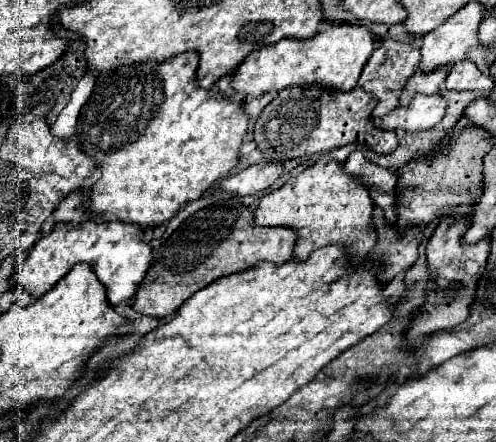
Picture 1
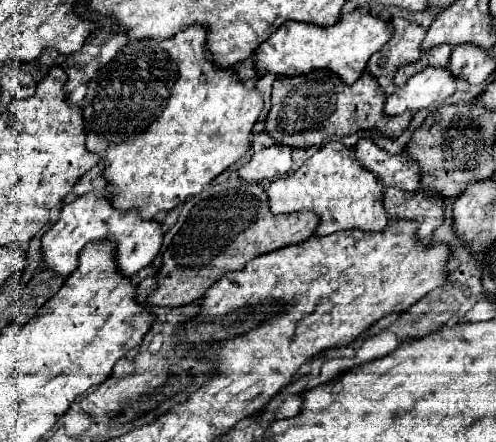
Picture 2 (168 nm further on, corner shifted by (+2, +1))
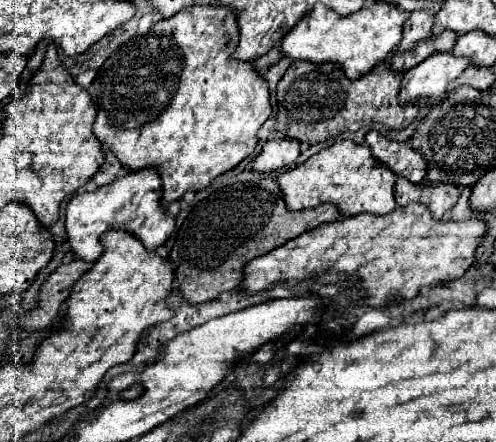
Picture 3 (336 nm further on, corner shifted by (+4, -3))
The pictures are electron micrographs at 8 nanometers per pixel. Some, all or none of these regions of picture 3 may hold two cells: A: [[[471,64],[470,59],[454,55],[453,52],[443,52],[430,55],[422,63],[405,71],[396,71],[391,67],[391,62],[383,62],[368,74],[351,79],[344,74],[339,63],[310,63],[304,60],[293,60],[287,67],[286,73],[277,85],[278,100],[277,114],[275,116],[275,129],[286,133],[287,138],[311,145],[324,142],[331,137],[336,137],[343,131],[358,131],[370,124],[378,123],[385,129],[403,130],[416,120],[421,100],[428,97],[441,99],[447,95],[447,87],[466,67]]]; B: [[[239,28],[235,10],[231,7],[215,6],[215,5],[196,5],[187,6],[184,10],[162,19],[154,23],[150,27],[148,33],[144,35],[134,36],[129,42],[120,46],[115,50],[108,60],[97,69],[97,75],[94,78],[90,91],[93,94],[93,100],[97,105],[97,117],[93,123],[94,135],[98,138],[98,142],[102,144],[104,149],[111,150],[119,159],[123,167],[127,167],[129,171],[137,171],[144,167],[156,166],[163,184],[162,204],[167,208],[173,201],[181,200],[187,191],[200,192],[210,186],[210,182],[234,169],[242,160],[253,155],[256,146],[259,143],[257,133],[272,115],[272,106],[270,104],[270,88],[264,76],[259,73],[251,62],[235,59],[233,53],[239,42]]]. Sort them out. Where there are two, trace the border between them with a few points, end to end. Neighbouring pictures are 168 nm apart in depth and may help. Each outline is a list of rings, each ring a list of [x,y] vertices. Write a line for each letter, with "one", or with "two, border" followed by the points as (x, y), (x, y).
A: two, border (404, 71), (397, 92), (400, 102), (405, 104), (417, 97), (420, 100)
B: one

